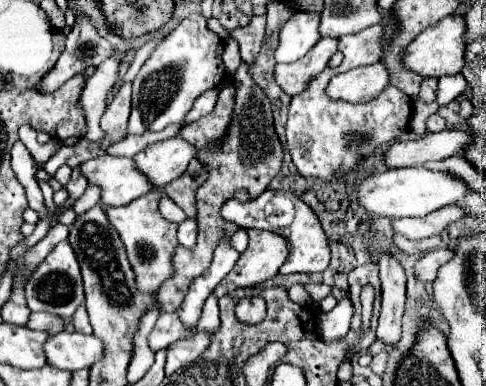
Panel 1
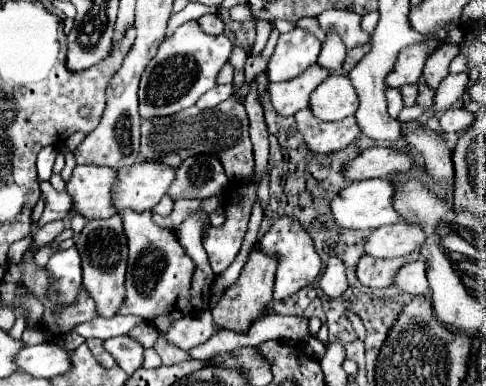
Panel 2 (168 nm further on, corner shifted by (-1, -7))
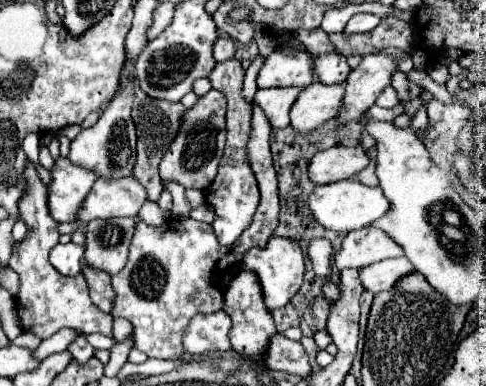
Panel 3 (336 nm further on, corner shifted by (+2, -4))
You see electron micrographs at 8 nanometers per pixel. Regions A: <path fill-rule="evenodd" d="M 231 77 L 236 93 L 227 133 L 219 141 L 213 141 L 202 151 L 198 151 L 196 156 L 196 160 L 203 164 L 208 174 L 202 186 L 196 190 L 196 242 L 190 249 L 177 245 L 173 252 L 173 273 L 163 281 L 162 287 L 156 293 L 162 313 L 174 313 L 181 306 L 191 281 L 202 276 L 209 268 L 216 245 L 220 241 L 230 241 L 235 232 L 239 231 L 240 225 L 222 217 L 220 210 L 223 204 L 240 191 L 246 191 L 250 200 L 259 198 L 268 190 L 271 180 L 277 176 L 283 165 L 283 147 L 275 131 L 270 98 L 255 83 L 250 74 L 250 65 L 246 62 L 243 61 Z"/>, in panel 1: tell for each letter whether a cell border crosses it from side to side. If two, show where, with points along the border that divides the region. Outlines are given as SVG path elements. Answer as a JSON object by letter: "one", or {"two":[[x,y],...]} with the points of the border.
{"A":"one"}

